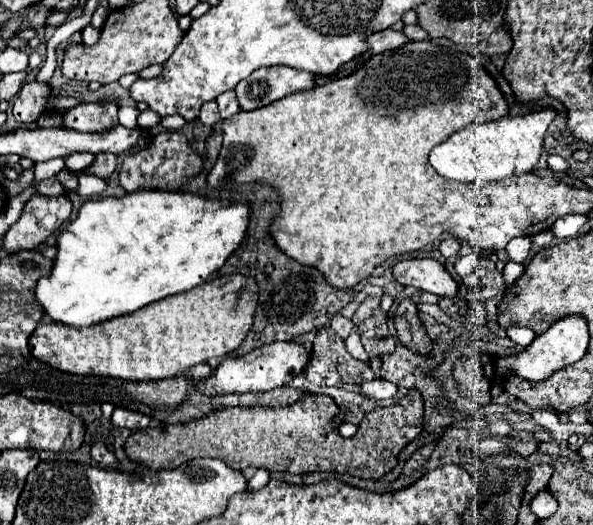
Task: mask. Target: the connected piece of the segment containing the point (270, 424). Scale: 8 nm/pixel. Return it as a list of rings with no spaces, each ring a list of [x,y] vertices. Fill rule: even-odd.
[[[409,391],[399,403],[395,403],[395,405],[391,405],[391,407],[379,407],[379,409],[367,413],[365,419],[363,419],[361,425],[359,425],[357,435],[351,437],[351,439],[341,437],[341,433],[333,427],[331,419],[333,419],[335,411],[337,411],[337,403],[333,401],[333,397],[329,397],[329,395],[317,395],[317,393],[315,393],[315,395],[303,397],[303,399],[295,401],[293,405],[275,407],[275,409],[271,409],[271,407],[231,407],[231,409],[223,409],[223,411],[211,413],[211,415],[207,415],[207,417],[203,417],[203,419],[191,421],[191,423],[187,423],[187,425],[165,425],[165,423],[161,423],[161,425],[157,425],[157,427],[153,427],[153,429],[147,427],[147,429],[135,431],[135,433],[131,433],[129,439],[125,441],[125,453],[127,453],[127,457],[129,457],[133,463],[139,461],[141,465],[145,465],[145,467],[149,467],[149,469],[153,469],[153,471],[159,471],[159,469],[175,469],[175,467],[179,467],[183,461],[191,461],[191,459],[195,459],[195,457],[215,457],[215,459],[225,461],[231,469],[237,469],[237,471],[243,471],[243,469],[247,469],[247,467],[255,467],[255,469],[257,469],[257,467],[265,467],[265,469],[269,469],[269,471],[287,471],[287,473],[299,473],[299,475],[311,473],[311,471],[329,471],[329,473],[349,473],[349,475],[363,477],[363,479],[379,479],[379,477],[383,477],[387,471],[391,471],[391,469],[397,465],[397,457],[399,457],[401,449],[403,449],[407,443],[411,443],[411,441],[421,433],[421,427],[423,427],[423,423],[421,423],[421,417],[423,417],[423,399],[421,399],[419,391]]]

